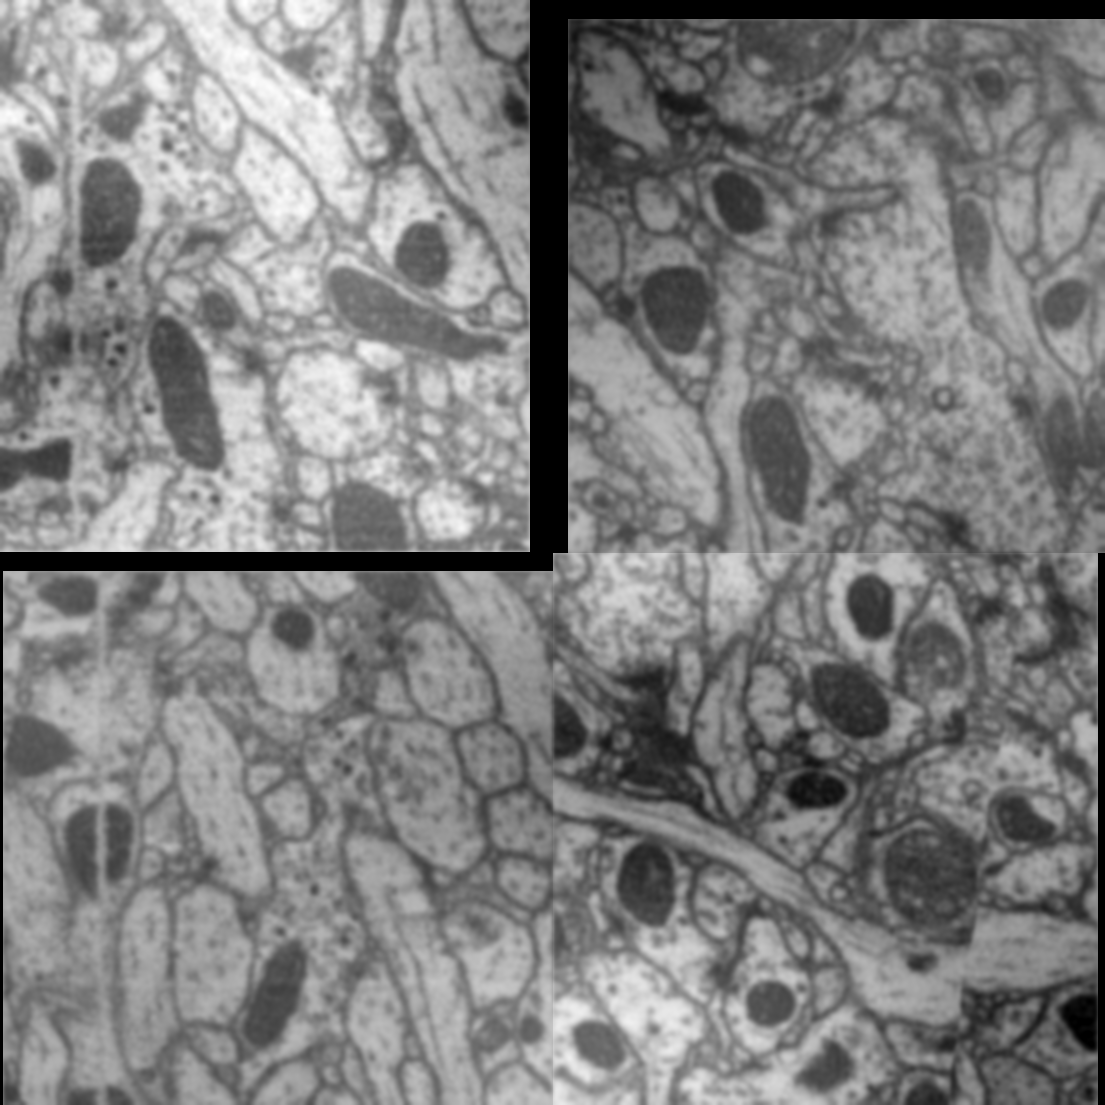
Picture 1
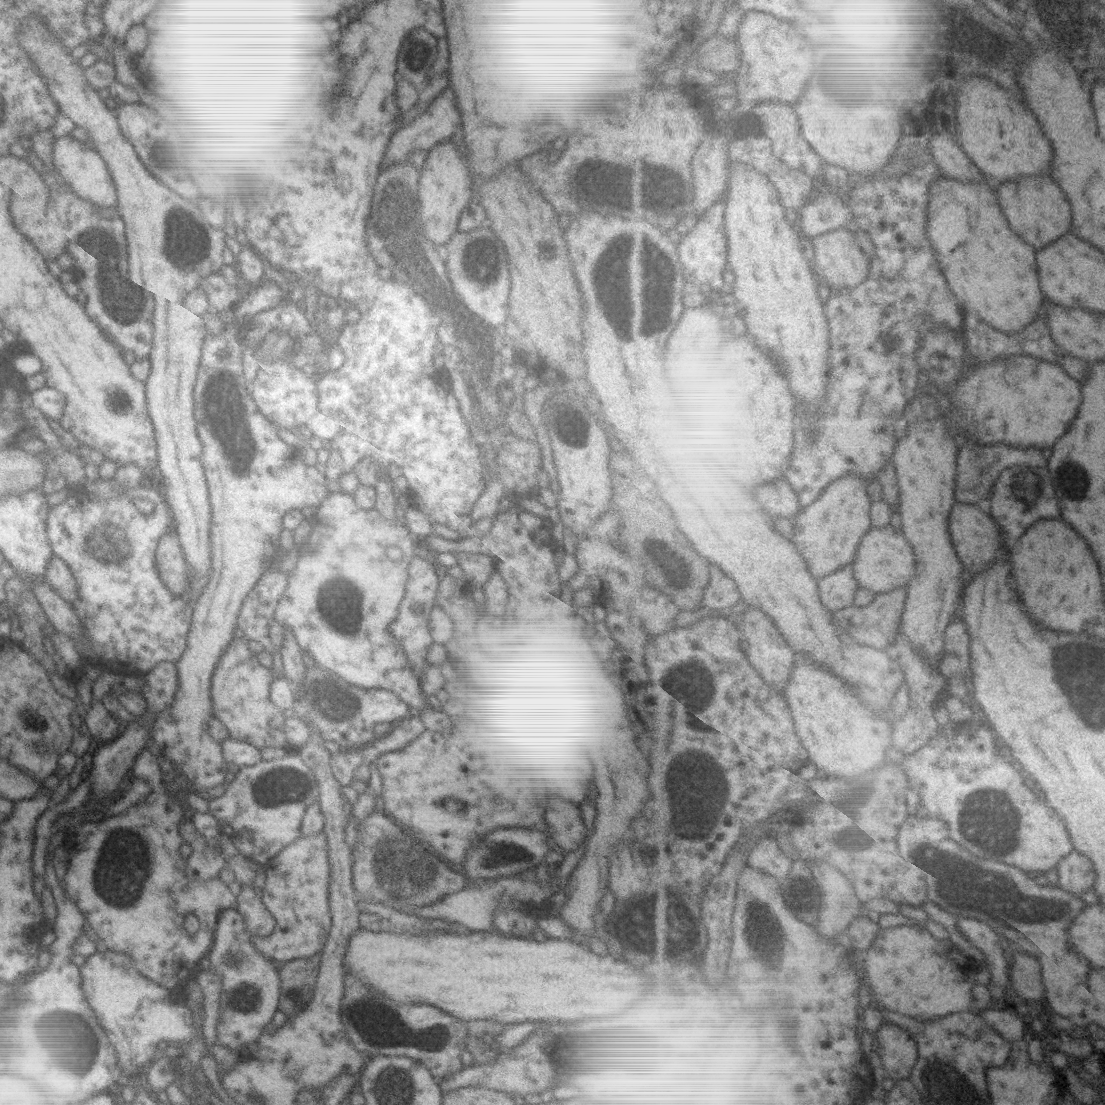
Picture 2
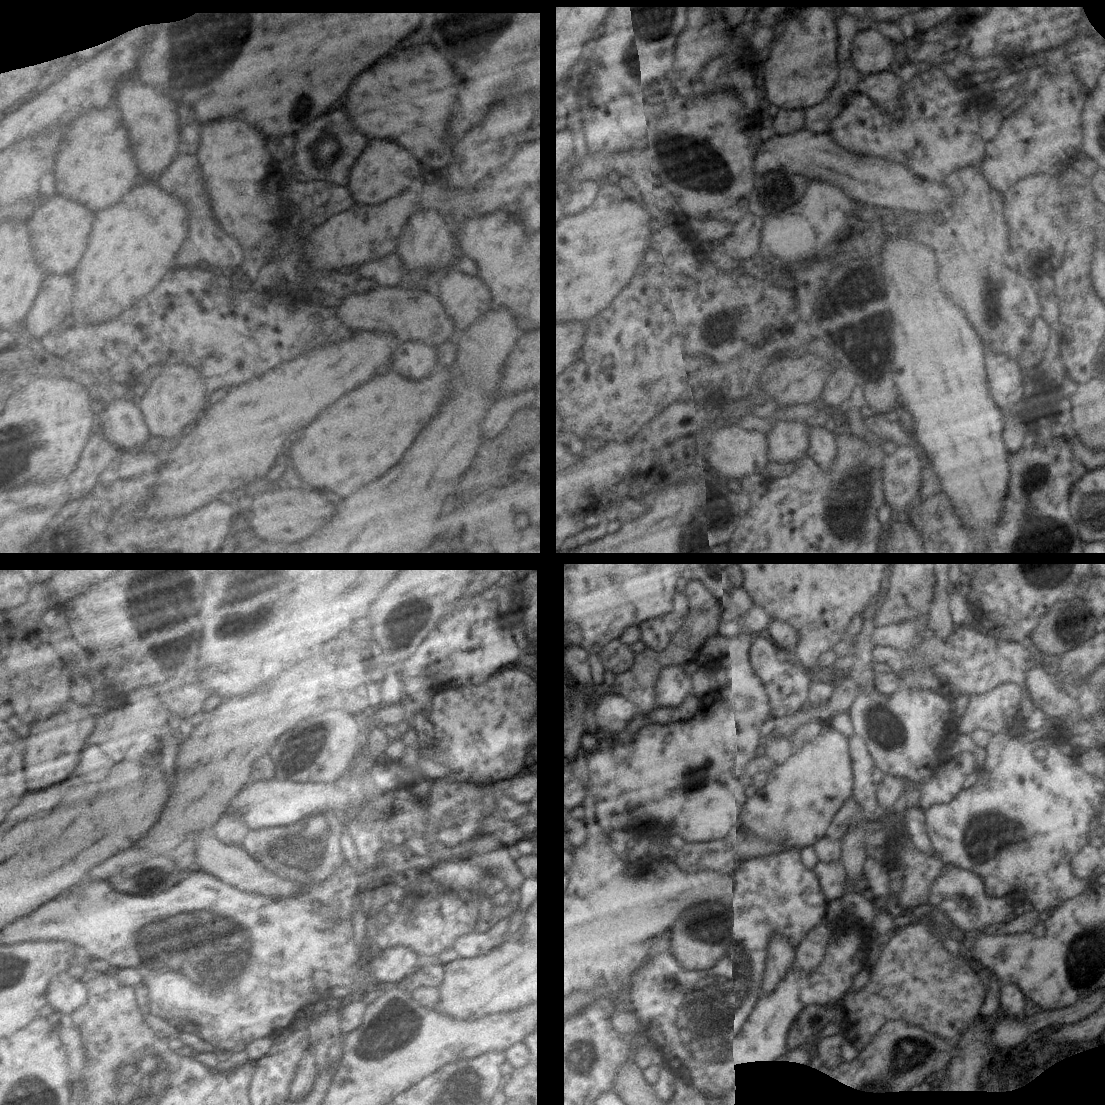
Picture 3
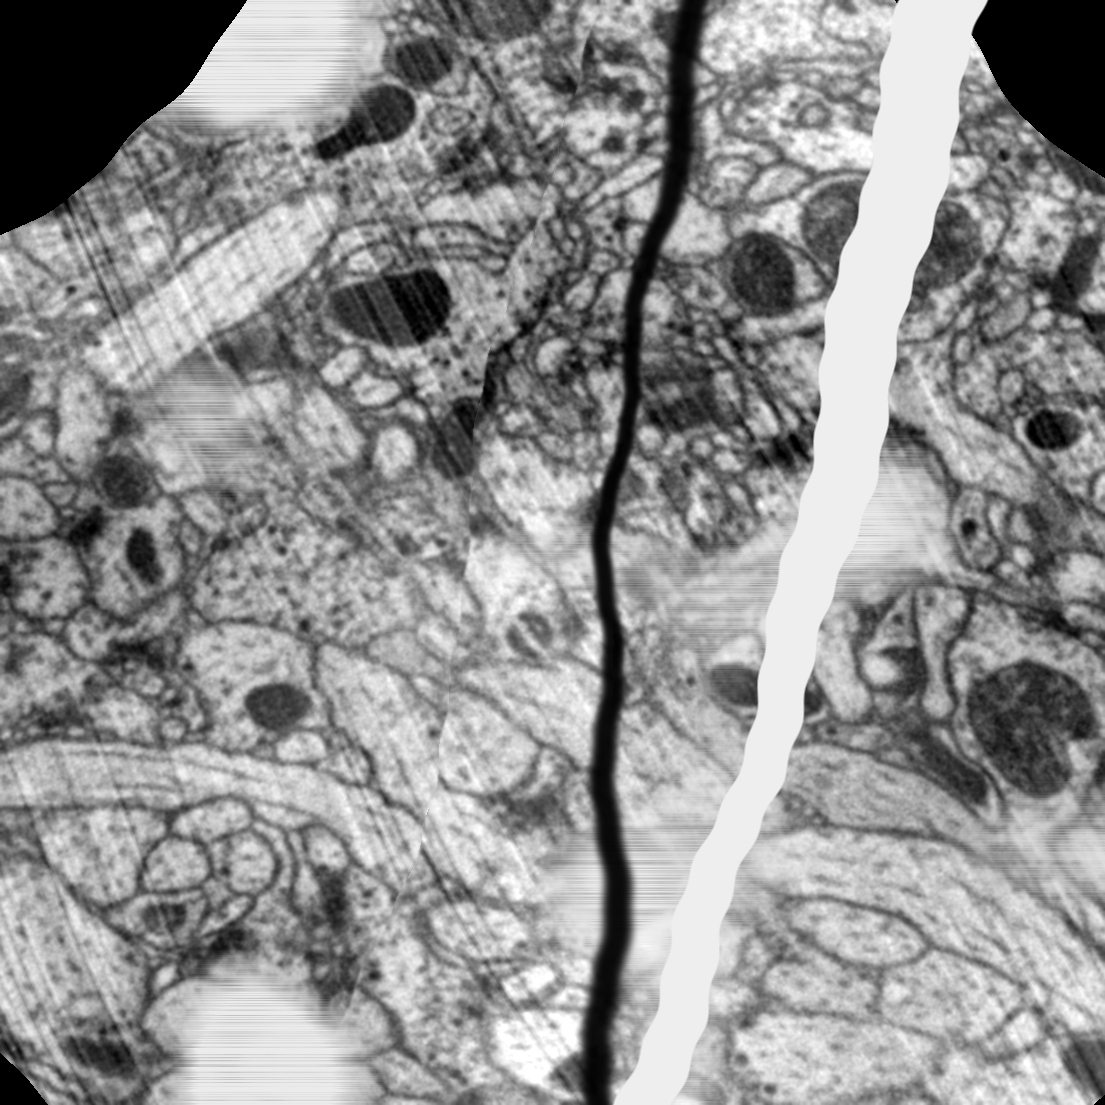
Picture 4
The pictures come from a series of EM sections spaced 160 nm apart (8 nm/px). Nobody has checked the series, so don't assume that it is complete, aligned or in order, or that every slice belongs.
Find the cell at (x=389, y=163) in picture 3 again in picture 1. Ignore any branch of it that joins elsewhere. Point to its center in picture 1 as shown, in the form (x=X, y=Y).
(x=420, y=1084)

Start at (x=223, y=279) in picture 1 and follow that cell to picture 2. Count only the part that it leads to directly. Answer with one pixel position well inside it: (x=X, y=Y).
(x=841, y=907)

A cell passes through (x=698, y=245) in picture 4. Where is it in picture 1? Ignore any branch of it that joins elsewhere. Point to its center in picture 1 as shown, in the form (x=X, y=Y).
(x=769, y=702)

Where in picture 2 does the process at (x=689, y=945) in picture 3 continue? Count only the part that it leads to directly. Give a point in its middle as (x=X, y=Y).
(x=171, y=568)

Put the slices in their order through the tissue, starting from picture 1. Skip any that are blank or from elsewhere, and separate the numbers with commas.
1, 2, 3, 4

